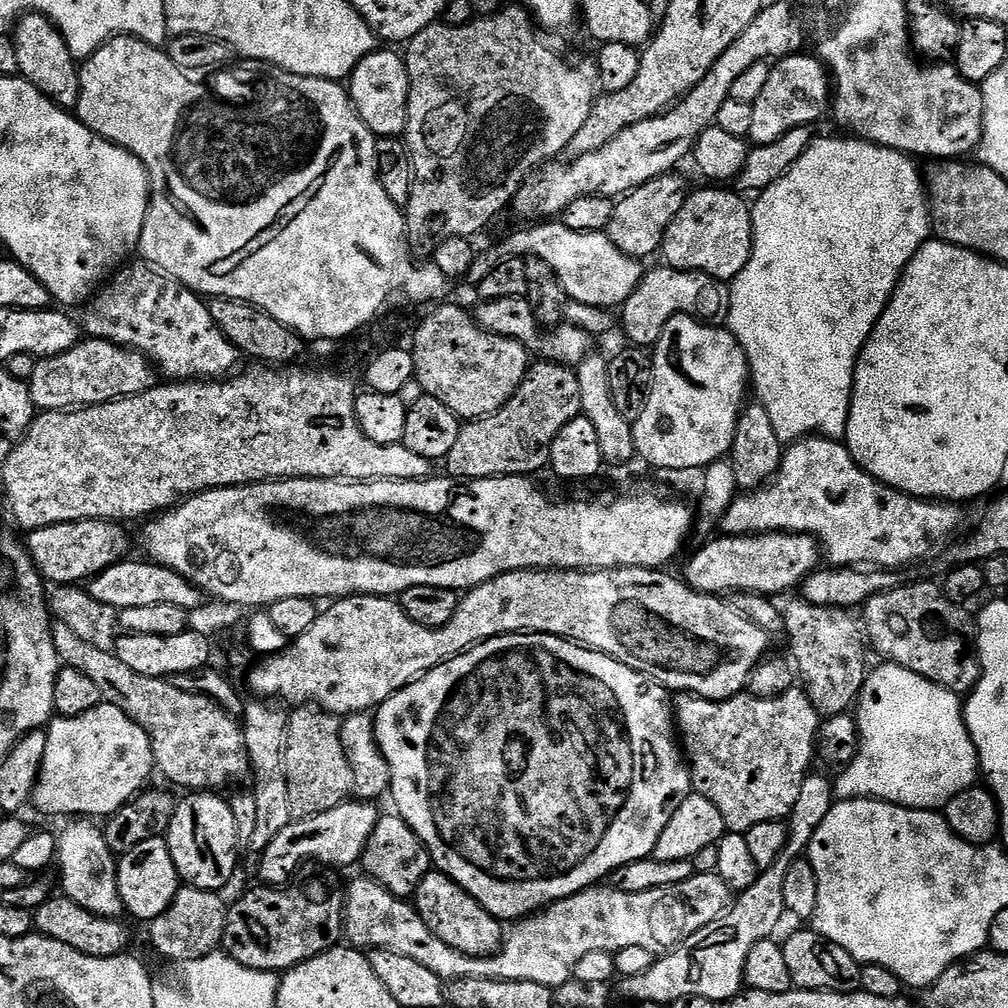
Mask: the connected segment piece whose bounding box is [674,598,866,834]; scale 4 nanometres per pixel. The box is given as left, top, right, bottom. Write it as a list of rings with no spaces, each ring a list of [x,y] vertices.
[[[802,598],[783,605],[782,613],[787,632],[786,644],[792,647],[791,659],[799,683],[800,680],[804,683],[804,692],[812,703],[805,706],[804,712],[796,709],[804,700],[796,686],[778,698],[765,700],[747,694],[731,696],[728,700],[702,700],[698,696],[684,694],[674,704],[674,720],[678,725],[678,736],[682,741],[682,752],[690,769],[695,795],[710,798],[710,802],[722,810],[724,827],[728,832],[743,834],[750,830],[750,826],[758,826],[758,822],[783,821],[792,815],[794,802],[798,802],[797,780],[809,771],[808,756],[815,757],[818,752],[822,717],[848,712],[860,699],[864,685],[866,667],[863,648],[866,648],[866,640],[857,617],[856,620],[852,617],[855,615],[839,608],[815,608]]]

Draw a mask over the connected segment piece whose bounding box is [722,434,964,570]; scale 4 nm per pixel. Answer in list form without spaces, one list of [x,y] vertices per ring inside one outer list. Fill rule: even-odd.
[[[813,434],[783,449],[775,476],[754,492],[737,495],[724,511],[722,532],[726,536],[758,536],[761,532],[805,532],[817,541],[822,556],[836,568],[871,566],[876,570],[901,570],[924,560],[931,548],[944,544],[964,524],[959,503],[921,500],[891,488],[864,471],[848,452],[847,443]]]

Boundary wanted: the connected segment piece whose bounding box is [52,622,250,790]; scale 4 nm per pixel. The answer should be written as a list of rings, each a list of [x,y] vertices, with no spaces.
[[[53,623],[52,636],[54,646],[57,647],[60,655],[61,665],[86,674],[86,678],[90,678],[97,684],[103,703],[118,706],[118,710],[122,710],[135,724],[142,726],[142,730],[150,738],[152,758],[158,765],[158,772],[161,772],[170,783],[177,784],[180,788],[188,788],[184,790],[224,790],[220,788],[226,787],[231,780],[246,779],[247,781],[249,779],[250,769],[244,730],[238,723],[237,717],[235,720],[231,716],[233,713],[227,707],[221,707],[210,697],[201,695],[199,692],[187,693],[184,690],[178,690],[171,679],[159,680],[146,678],[146,674],[137,674],[116,657],[115,651],[108,649],[107,652],[100,644],[91,644],[83,638],[78,638],[78,634],[74,634],[71,623]]]

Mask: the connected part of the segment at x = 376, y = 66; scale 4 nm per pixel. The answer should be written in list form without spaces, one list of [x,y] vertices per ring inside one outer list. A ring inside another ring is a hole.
[[[371,52],[352,72],[346,81],[348,95],[362,118],[362,122],[377,138],[400,138],[408,131],[408,95],[410,78],[405,57],[396,52]]]

